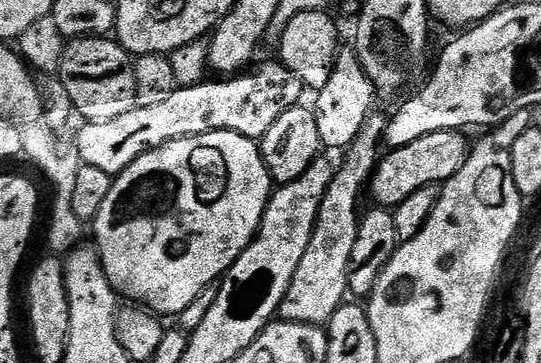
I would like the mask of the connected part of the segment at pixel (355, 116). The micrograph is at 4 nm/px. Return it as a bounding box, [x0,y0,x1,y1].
[312,50,376,150]

